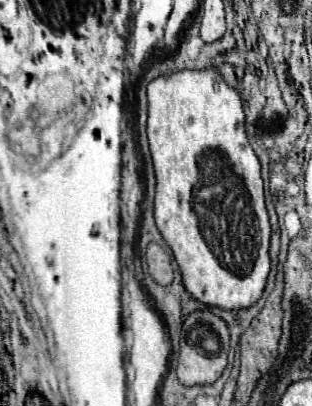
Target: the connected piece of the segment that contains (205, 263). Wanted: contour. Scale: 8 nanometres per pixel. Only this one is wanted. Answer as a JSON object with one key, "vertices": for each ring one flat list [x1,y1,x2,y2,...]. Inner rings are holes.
{"vertices":[[185,69,169,77,159,77,149,83,147,97,147,135,157,175,155,223,175,255,183,285,193,299,205,305,225,311,247,309,259,301,267,285,271,271,271,225,265,209,261,165,245,133,241,99,237,91,223,81,217,69]]}

